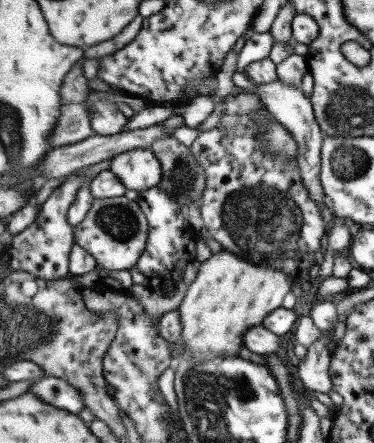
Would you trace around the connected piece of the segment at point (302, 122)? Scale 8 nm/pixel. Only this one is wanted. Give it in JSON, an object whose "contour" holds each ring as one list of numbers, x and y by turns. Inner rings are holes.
{"contour":[[278,81,270,82,268,85,255,86,252,92,234,86,231,93,221,99,220,109,222,110,222,114,225,113,226,110,227,98,229,96,236,96,236,94,254,94,256,98,261,100,264,108,266,108,266,112,274,118,274,121,280,123,280,125,293,136,297,146,297,155,295,156,297,159,295,162,299,169,300,179,302,179,302,187,306,189,306,192,310,195,310,199,318,205,322,220,327,224,332,222,334,216,325,205,324,196,322,196,323,190,318,176,320,168,319,150,324,134,320,131,318,124,316,124,316,120,313,118,313,111,309,103,309,98,304,97,300,87,296,88,294,85,282,85,282,83,278,83]]}

